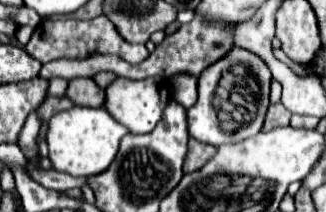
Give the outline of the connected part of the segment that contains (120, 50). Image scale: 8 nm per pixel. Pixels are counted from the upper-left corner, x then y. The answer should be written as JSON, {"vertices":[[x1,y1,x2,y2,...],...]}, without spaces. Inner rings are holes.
{"vertices":[[97,16,93,20,47,20,45,24,37,26,29,44,25,46,27,54,31,54,33,58,37,58,39,62,51,62,51,60,59,60,59,58,87,58,91,54,115,54,131,64,139,64,143,62,149,52,145,48,145,44,129,44,125,42,115,26,105,18,105,16]]}

